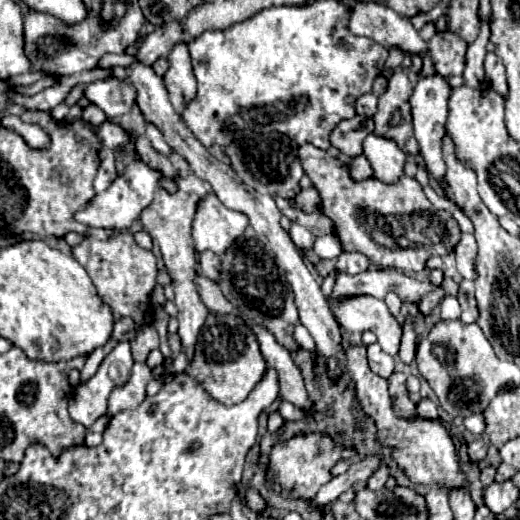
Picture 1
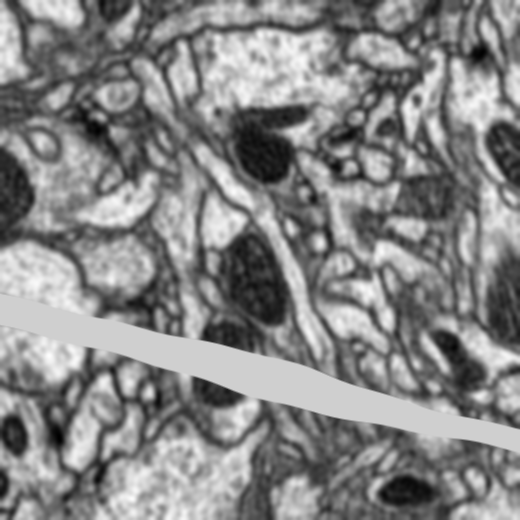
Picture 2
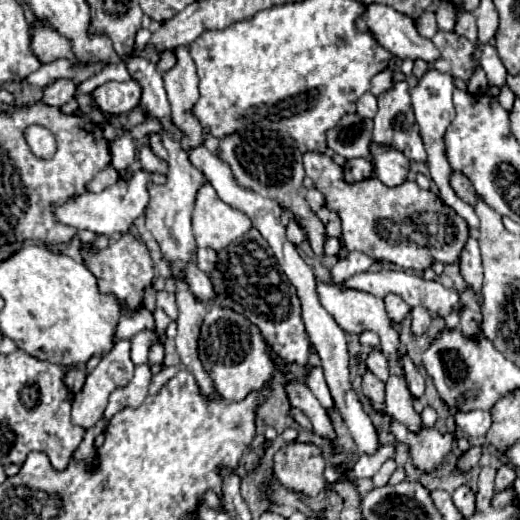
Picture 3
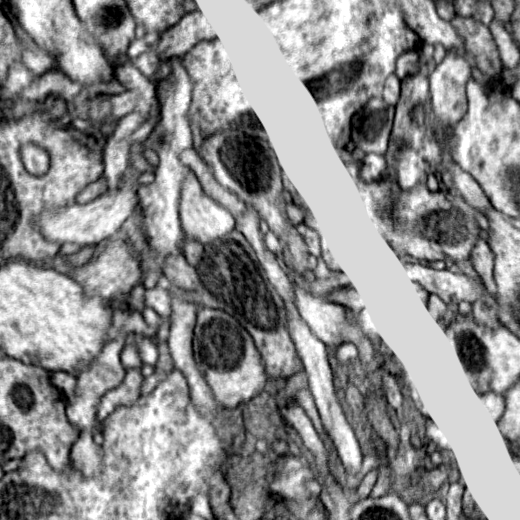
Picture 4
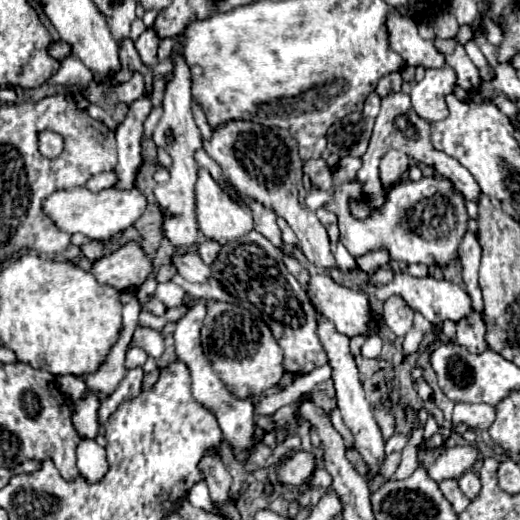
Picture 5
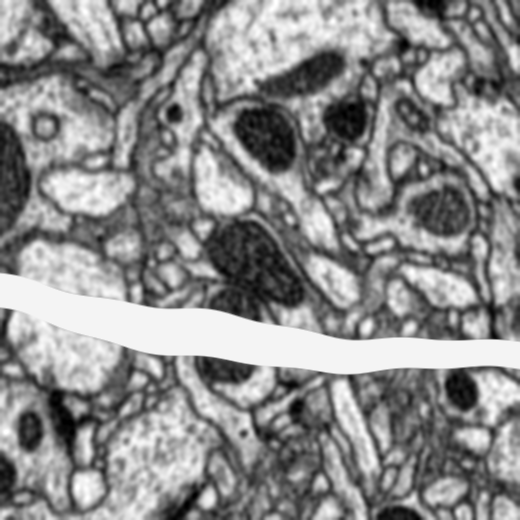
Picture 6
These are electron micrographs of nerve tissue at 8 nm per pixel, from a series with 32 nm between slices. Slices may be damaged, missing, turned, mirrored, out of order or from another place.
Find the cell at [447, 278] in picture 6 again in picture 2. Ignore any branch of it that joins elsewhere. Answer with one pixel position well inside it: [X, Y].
[364, 292]

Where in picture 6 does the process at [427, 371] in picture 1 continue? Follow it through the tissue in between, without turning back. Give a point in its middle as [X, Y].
[489, 398]

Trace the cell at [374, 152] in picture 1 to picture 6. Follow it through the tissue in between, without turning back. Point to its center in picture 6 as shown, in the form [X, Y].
[405, 158]

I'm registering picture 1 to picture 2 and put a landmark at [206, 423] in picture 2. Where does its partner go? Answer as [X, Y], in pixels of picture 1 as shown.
[207, 381]

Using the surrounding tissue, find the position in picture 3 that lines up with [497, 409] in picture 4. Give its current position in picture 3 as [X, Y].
[486, 423]

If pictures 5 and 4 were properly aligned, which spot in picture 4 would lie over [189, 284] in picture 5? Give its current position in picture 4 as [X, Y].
[176, 287]

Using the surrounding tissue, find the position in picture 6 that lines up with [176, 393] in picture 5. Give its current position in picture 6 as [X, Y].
[179, 410]

